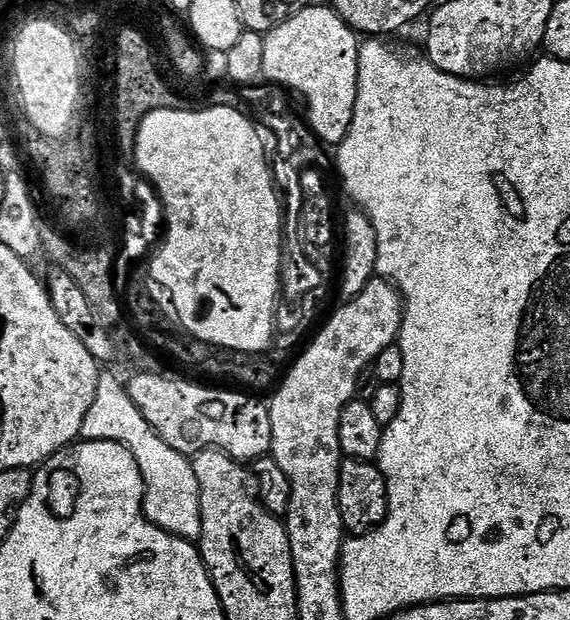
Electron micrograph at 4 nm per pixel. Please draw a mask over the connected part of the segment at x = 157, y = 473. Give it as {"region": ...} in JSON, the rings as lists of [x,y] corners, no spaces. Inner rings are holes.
{"region":[[[99,374],[96,401],[92,401],[88,417],[84,417],[81,438],[86,441],[107,439],[113,443],[123,443],[140,465],[140,473],[146,486],[146,496],[142,498],[146,516],[168,533],[178,535],[181,539],[197,540],[202,533],[202,514],[193,462],[172,449],[150,428],[148,421],[144,421],[125,382],[121,383],[114,375]]]}

